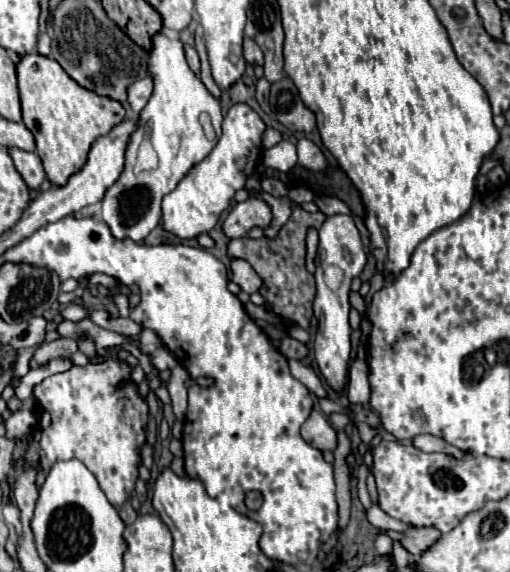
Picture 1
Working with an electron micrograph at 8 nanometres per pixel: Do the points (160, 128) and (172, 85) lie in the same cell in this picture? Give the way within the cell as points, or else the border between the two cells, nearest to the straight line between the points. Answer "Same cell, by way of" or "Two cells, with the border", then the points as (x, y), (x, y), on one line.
Same cell, by way of (170, 113)

